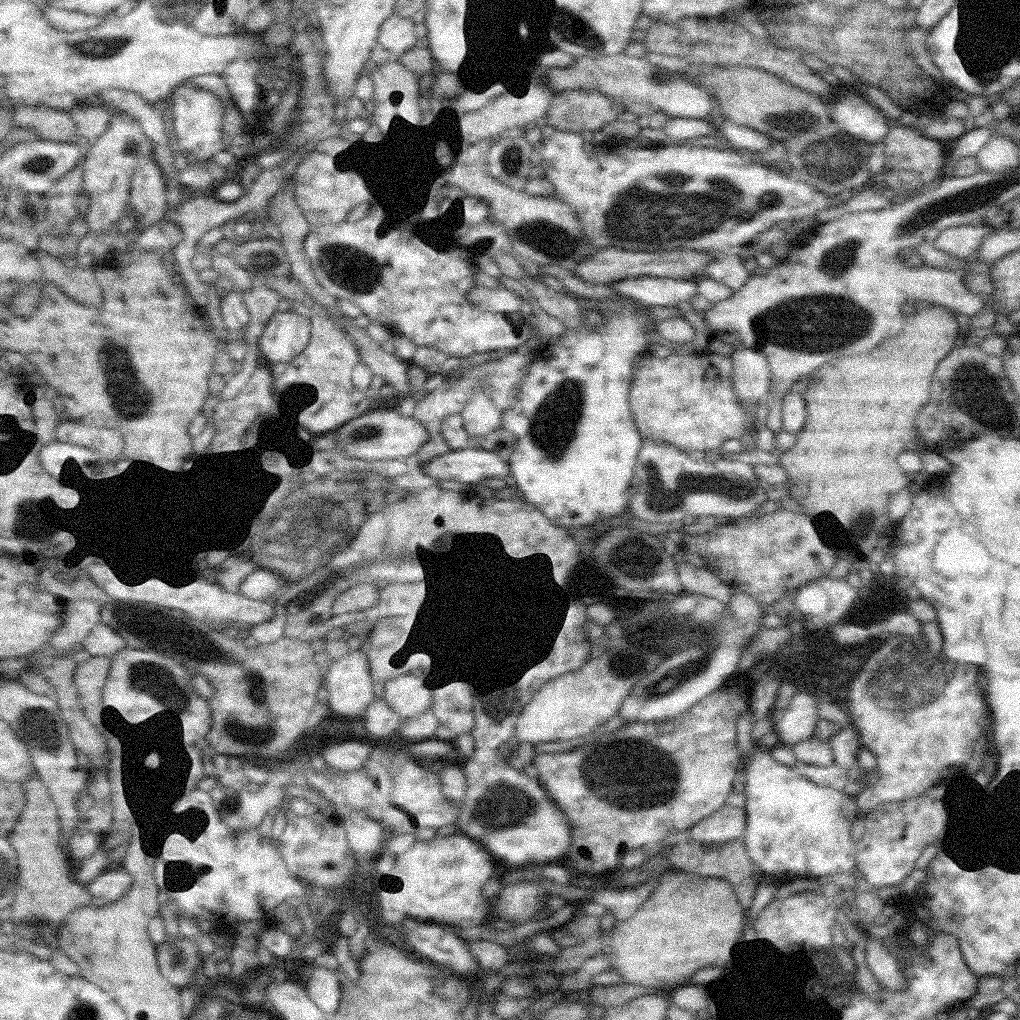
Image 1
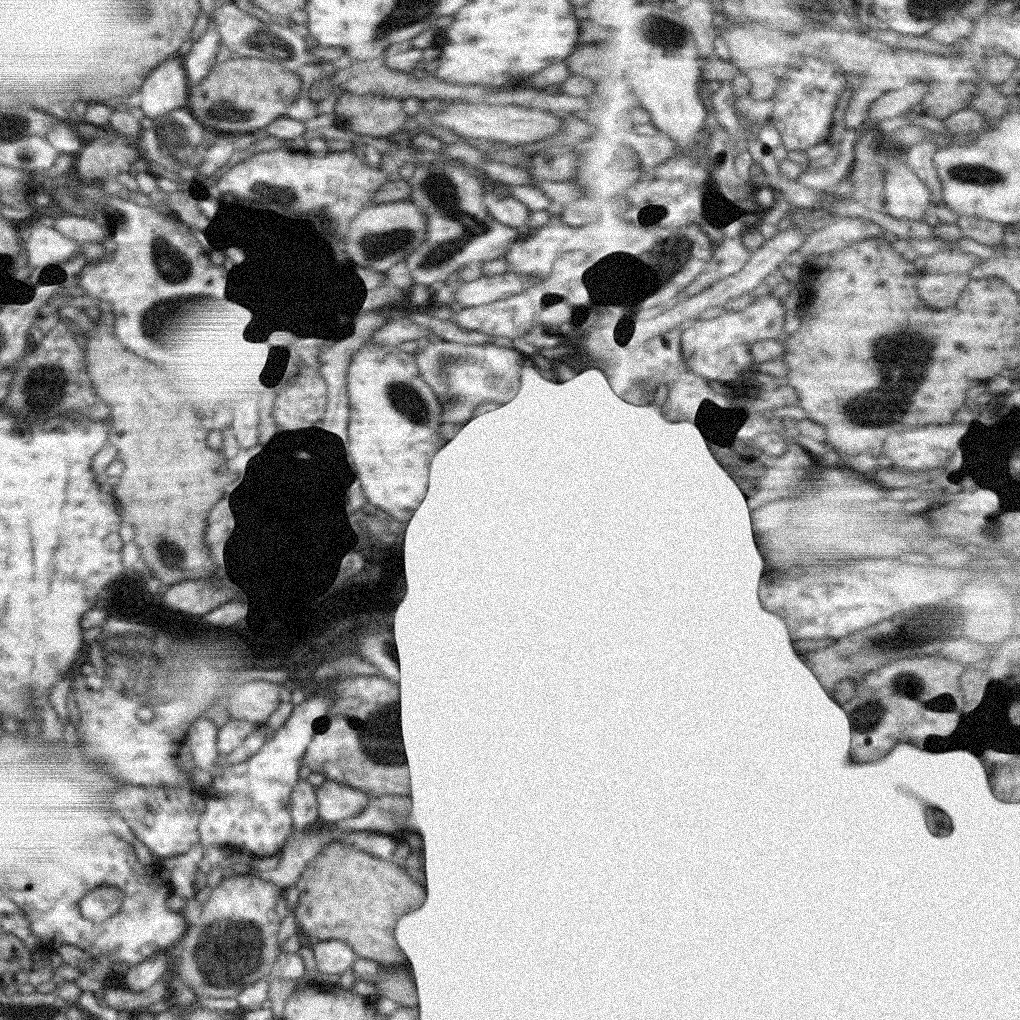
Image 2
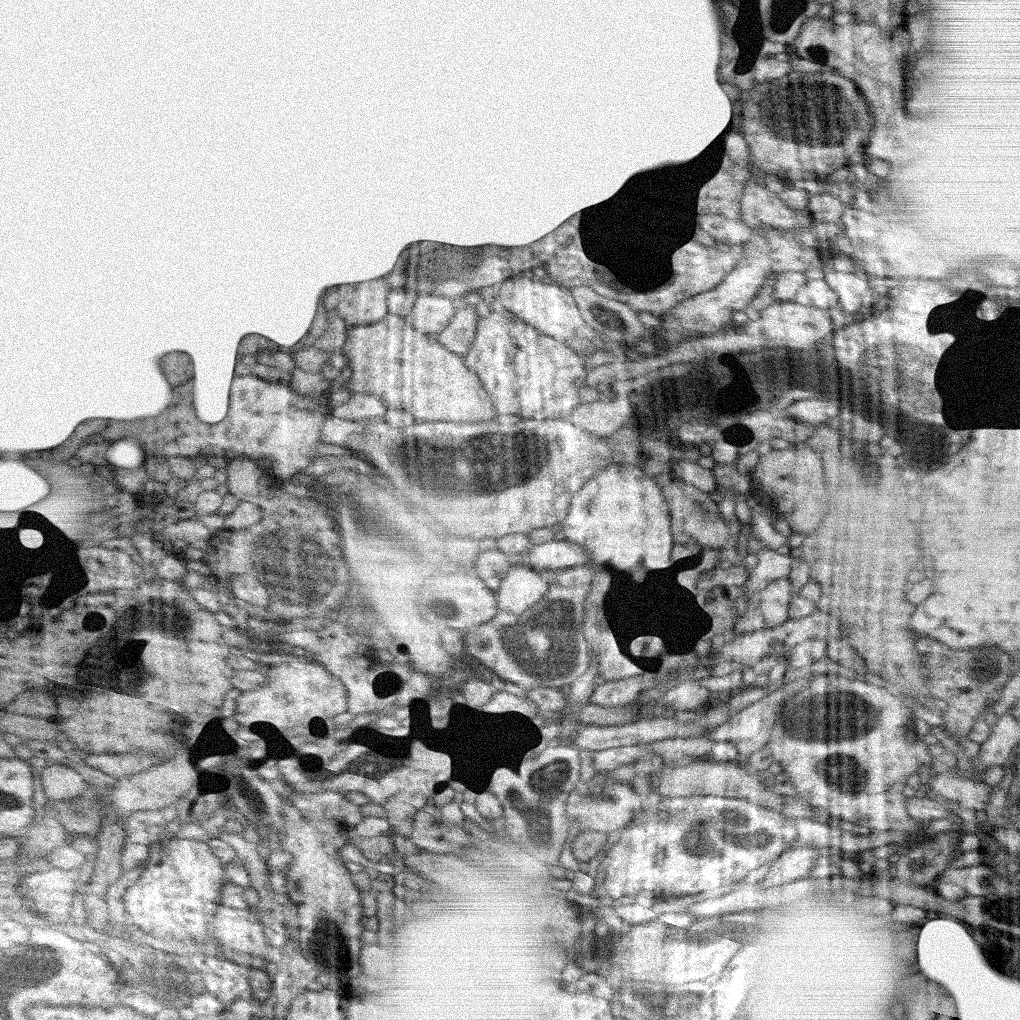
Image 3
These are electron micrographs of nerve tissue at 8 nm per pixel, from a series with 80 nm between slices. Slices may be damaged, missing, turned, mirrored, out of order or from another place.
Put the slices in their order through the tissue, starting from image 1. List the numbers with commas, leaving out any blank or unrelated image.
1, 2, 3

